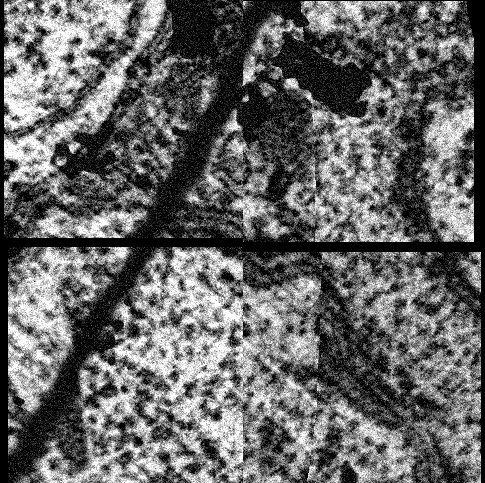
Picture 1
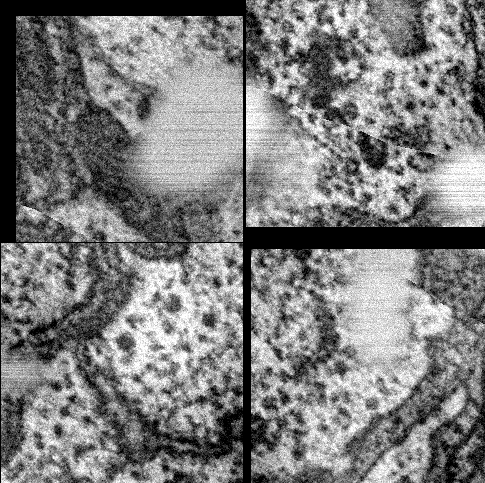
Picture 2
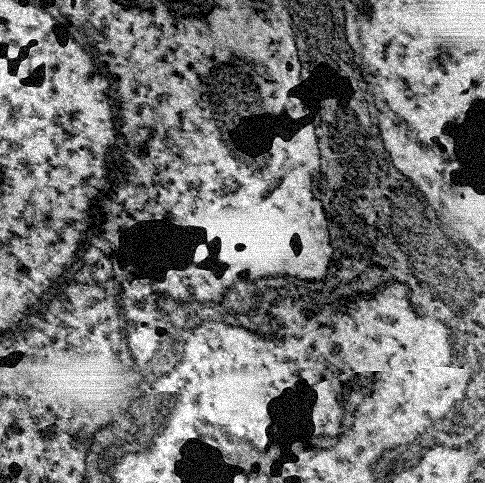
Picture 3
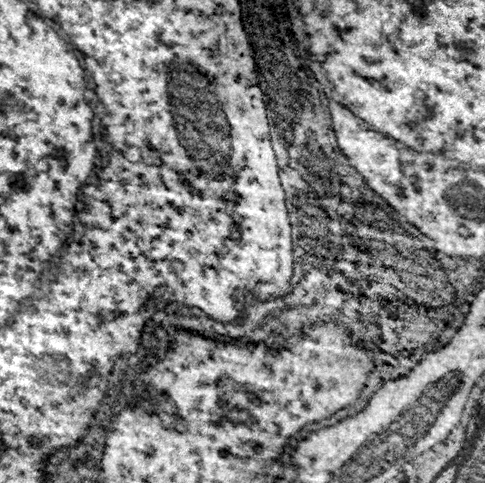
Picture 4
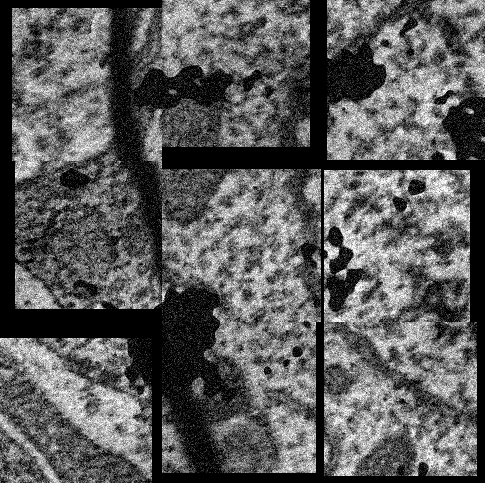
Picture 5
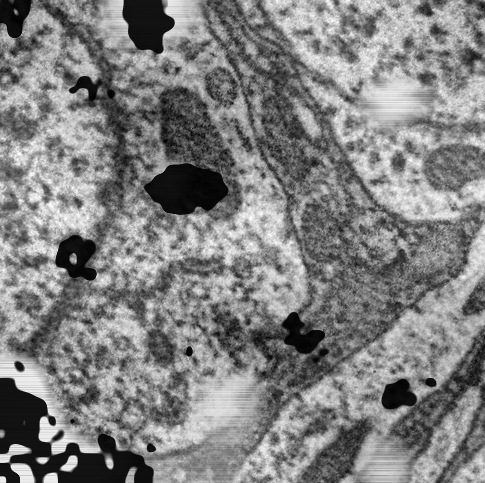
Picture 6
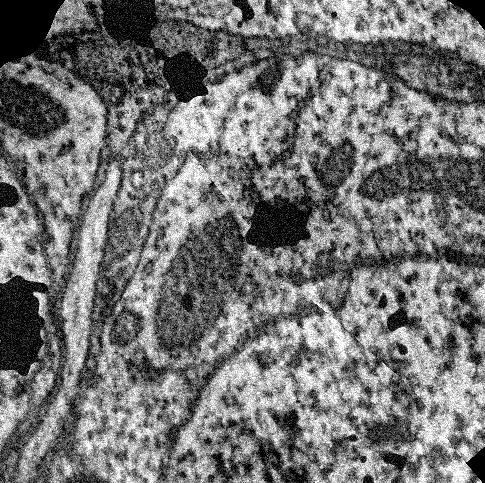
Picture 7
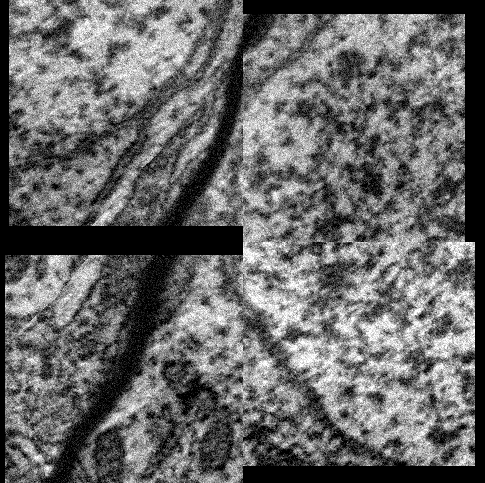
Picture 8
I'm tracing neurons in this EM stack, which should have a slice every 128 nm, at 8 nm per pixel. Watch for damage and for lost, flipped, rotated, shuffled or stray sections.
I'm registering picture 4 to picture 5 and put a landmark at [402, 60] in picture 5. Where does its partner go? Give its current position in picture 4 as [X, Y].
[36, 42]

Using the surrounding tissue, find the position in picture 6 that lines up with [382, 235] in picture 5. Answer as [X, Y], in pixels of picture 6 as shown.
[1, 197]

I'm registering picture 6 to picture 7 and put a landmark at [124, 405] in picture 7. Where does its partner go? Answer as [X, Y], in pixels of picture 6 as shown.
[170, 47]

